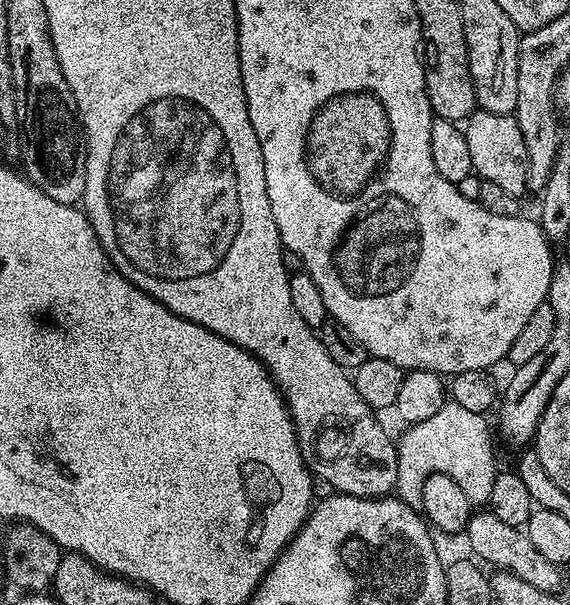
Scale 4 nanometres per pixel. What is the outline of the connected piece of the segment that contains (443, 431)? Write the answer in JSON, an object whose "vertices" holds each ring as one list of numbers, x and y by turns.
{"vertices":[[448,400,445,401,442,408,438,408,438,412,434,412,434,416,430,416,430,420,411,423,405,429,408,431,396,442,398,480,396,481,395,493,408,500,419,499,420,489,425,480,432,474,441,474,442,476,450,476,450,480,454,480,454,484,458,484,458,488,462,488,462,492,466,492,466,496,472,501,473,507,480,508,487,504,498,473,496,450,492,447,494,430,493,427,492,430,488,427,488,420,485,415,470,412,468,409,462,408,457,402]]}

